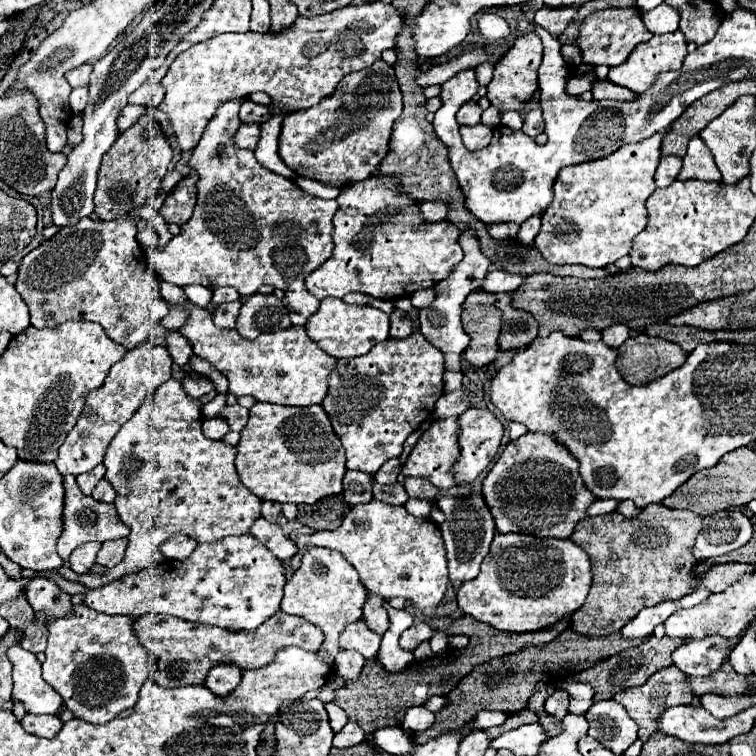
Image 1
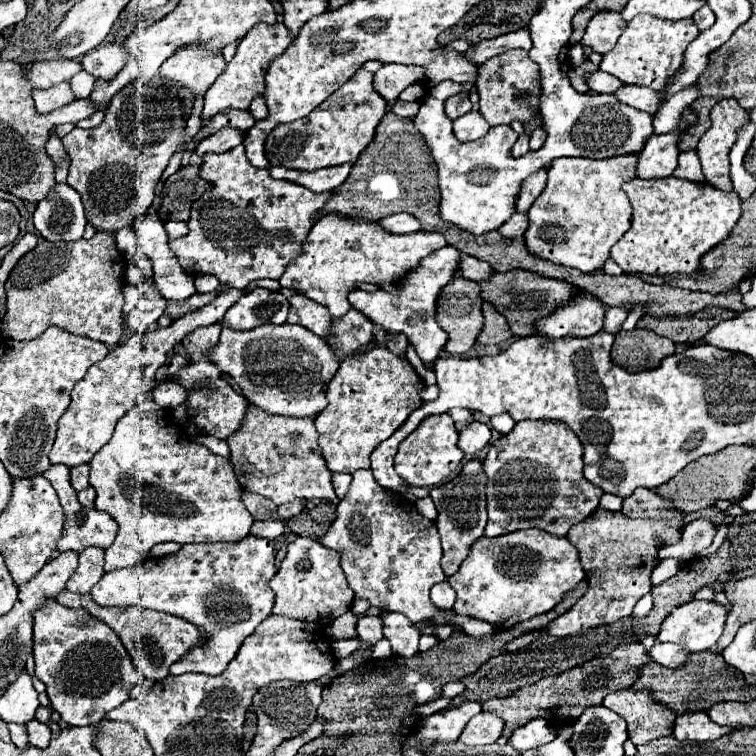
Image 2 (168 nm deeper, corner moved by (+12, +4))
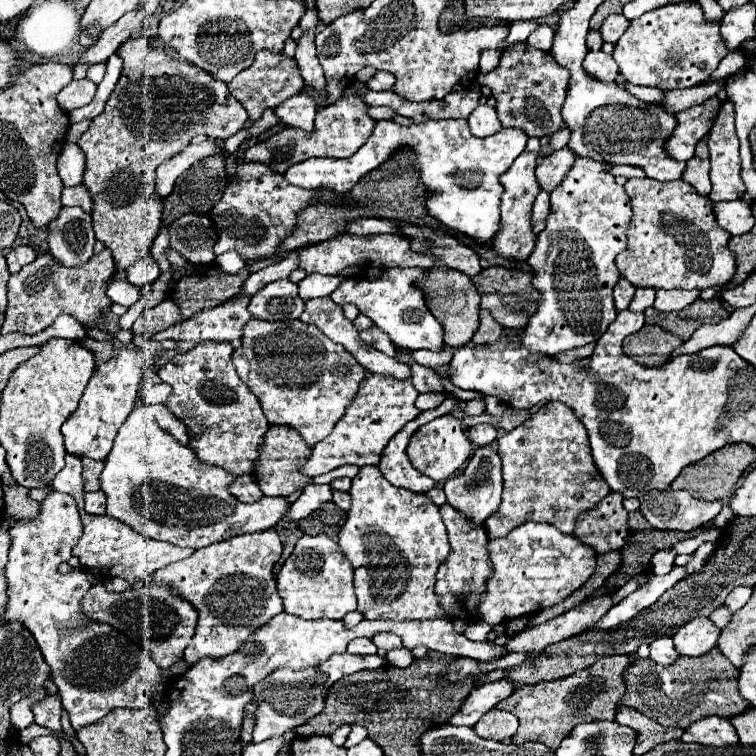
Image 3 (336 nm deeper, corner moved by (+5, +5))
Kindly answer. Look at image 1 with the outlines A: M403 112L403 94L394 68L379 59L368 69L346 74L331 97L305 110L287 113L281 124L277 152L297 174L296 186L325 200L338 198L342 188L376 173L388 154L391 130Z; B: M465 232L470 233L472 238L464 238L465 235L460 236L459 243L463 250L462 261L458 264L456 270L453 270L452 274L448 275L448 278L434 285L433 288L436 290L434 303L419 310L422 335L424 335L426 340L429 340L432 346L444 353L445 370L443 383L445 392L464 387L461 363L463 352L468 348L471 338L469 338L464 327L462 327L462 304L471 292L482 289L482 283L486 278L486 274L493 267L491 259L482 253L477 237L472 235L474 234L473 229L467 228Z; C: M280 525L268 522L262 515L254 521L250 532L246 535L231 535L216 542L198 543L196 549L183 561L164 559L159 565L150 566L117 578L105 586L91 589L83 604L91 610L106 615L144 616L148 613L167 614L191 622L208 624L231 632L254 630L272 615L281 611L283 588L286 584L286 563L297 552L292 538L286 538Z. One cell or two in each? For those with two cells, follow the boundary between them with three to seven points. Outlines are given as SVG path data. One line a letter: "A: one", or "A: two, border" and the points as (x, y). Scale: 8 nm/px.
A: two, border (297, 176), (304, 175), (329, 185), (343, 186)
B: one
C: two, border (248, 533), (260, 540), (285, 563)

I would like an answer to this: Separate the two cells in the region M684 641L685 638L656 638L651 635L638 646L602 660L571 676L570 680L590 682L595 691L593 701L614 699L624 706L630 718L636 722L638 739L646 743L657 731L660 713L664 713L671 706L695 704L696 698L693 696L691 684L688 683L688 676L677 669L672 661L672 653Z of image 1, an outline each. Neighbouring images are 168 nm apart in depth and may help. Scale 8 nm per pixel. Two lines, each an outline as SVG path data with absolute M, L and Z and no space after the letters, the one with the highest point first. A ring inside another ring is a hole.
M651 635L643 639L641 644L636 647L630 647L615 656L610 656L602 662L598 662L588 669L582 670L579 674L571 676L571 681L590 682L595 691L593 701L611 700L614 694L619 690L628 689L628 687L640 686L646 682L649 676L652 676L657 670L673 666L672 653L676 648L683 644L685 638L675 638L664 636L656 638Z
M676 665L657 670L640 686L619 690L614 694L613 699L624 706L630 718L636 722L638 739L643 743L646 743L648 738L656 733L660 713L664 713L664 710L671 708L671 706L693 705L696 700L691 684L688 683L688 676L682 670L677 669Z

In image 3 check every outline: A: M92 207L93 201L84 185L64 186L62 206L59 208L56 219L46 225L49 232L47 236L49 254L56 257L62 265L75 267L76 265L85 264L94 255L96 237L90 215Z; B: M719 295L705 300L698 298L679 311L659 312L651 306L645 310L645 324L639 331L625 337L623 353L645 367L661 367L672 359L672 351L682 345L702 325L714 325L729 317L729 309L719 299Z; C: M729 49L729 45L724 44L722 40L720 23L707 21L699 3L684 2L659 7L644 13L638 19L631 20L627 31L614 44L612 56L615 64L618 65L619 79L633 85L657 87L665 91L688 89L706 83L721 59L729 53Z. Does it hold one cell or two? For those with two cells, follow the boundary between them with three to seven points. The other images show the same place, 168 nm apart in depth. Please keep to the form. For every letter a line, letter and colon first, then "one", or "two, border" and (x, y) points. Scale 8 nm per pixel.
A: two, border (62, 206), (78, 205), (89, 214)
B: two, border (646, 324), (657, 324), (664, 330), (672, 332), (683, 341)
C: one

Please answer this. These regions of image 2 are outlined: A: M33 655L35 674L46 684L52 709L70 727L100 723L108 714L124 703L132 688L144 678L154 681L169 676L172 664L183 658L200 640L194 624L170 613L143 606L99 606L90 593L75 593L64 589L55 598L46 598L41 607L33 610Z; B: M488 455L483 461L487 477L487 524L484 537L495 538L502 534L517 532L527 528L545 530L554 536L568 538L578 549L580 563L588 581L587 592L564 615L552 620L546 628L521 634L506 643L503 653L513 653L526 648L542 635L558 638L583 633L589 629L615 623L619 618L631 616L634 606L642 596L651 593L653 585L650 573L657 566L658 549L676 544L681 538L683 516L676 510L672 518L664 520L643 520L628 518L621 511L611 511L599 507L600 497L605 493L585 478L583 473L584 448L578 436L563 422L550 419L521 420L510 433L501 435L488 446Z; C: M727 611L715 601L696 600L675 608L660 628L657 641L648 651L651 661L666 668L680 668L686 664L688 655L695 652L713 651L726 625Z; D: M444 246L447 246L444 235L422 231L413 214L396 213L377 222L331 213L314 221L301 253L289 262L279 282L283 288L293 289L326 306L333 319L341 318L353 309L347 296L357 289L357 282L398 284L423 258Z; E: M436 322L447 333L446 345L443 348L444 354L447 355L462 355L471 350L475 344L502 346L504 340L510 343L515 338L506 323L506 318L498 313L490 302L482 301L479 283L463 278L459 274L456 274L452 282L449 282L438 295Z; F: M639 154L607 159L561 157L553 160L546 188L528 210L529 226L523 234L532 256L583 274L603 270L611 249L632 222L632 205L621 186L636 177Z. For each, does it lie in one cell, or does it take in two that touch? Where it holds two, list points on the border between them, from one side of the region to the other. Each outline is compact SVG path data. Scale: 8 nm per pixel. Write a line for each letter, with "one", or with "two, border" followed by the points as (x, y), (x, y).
A: two, border (57, 597), (59, 603), (67, 607), (85, 609), (103, 621), (115, 633), (144, 677)
B: two, border (598, 506), (589, 516), (576, 523), (567, 532), (565, 537)
C: two, border (657, 641), (678, 644), (688, 654)
D: two, border (376, 222), (387, 231), (394, 233), (411, 233), (420, 230)
E: two, border (483, 301), (480, 306), (483, 322), (476, 336), (477, 343)
F: one

